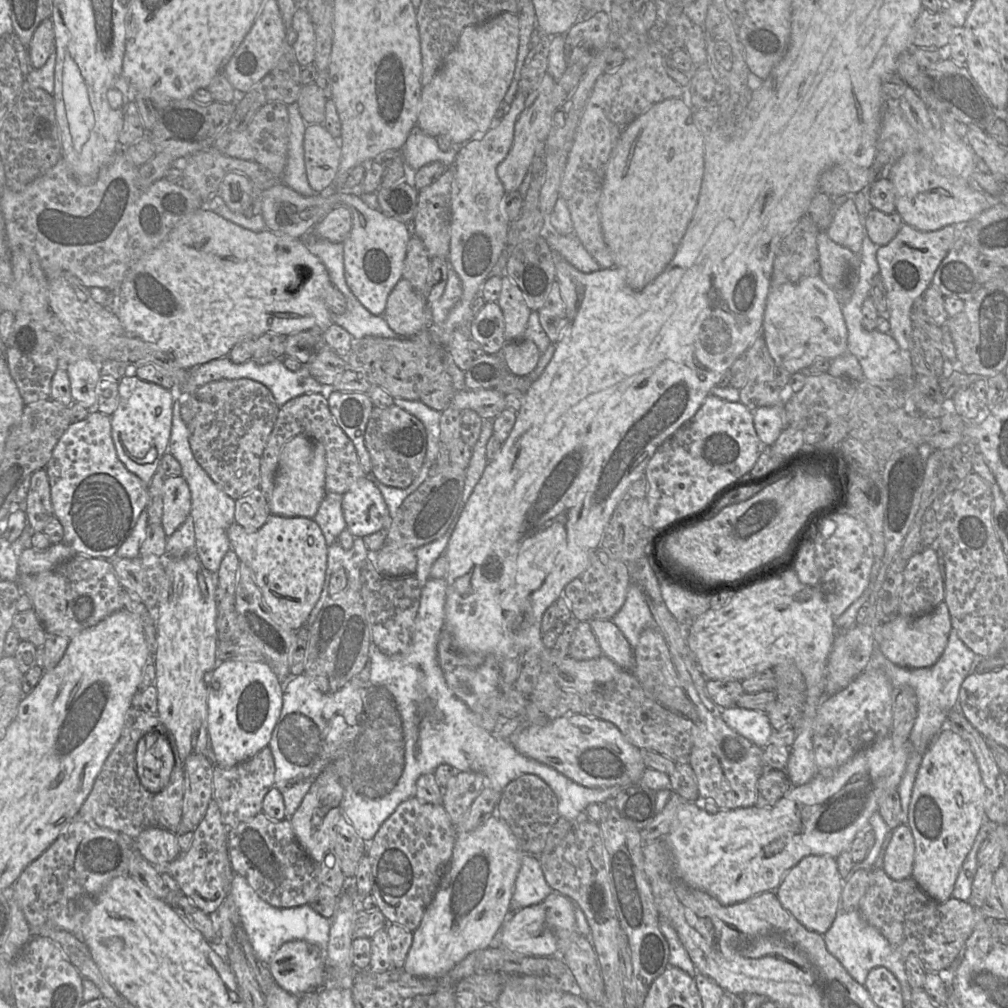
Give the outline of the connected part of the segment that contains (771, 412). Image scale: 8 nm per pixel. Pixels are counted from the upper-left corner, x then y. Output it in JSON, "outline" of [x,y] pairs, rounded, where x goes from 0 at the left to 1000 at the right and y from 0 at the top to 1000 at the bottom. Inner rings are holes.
{"outline":[[[777,402],[754,404],[747,408],[748,424],[757,444],[765,444],[780,424]]]}

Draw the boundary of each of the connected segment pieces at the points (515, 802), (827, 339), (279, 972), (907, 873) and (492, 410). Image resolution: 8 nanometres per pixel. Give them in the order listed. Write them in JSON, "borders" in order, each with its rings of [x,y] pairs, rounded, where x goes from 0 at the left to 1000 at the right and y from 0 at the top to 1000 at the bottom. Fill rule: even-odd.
{"borders":[[[[519,768],[498,785],[493,798],[493,809],[504,817],[521,848],[535,849],[545,825],[555,812],[554,796],[550,786],[536,771]]],[[[813,273],[798,275],[791,280],[781,280],[775,284],[765,284],[764,279],[756,333],[770,364],[778,365],[785,371],[802,365],[813,355],[825,357],[841,348],[841,327],[835,311],[835,301]]],[[[302,933],[281,937],[266,957],[273,974],[293,988],[313,984],[322,977],[322,945]]],[[[893,817],[885,825],[877,849],[876,863],[884,872],[893,874],[905,870],[908,835],[900,817]]],[[[491,385],[488,386],[474,386],[474,387],[457,387],[451,389],[447,402],[456,409],[462,406],[471,408],[478,416],[490,416],[492,415],[500,406],[502,406],[501,392]]]]}

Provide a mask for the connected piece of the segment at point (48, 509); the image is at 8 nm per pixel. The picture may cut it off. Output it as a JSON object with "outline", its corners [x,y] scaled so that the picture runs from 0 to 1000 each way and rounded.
{"outline":[[[40,465],[30,473],[26,493],[27,520],[35,528],[43,528],[54,512],[50,490],[50,479],[46,465]]]}

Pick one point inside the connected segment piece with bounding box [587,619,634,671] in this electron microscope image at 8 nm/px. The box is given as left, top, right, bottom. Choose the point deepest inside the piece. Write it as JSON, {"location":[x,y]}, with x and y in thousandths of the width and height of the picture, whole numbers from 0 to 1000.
{"location":[608,639]}

